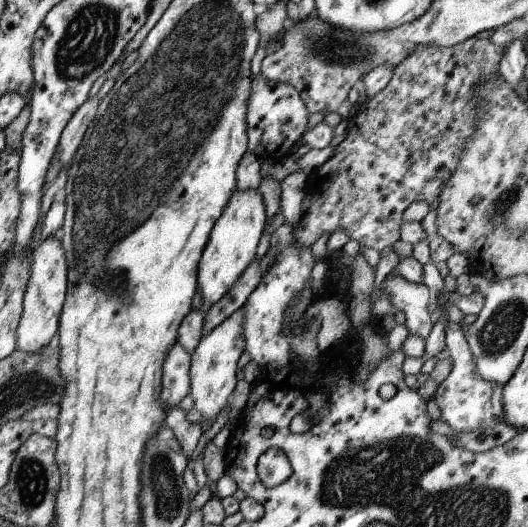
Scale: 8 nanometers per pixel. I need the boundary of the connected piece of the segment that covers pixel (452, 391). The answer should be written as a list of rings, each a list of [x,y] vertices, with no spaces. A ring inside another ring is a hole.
[[[448,322],[445,325],[445,345],[450,352],[450,357],[453,359],[453,368],[450,375],[439,384],[436,393],[433,395],[433,399],[441,409],[441,420],[449,423],[452,427],[452,431],[470,431],[476,427],[489,428],[494,424],[505,421],[504,413],[504,401],[503,393],[504,386],[494,383],[487,382],[478,372],[476,361],[472,354],[472,349],[468,342],[468,338],[464,334],[465,328],[462,328],[459,324],[454,322]]]

